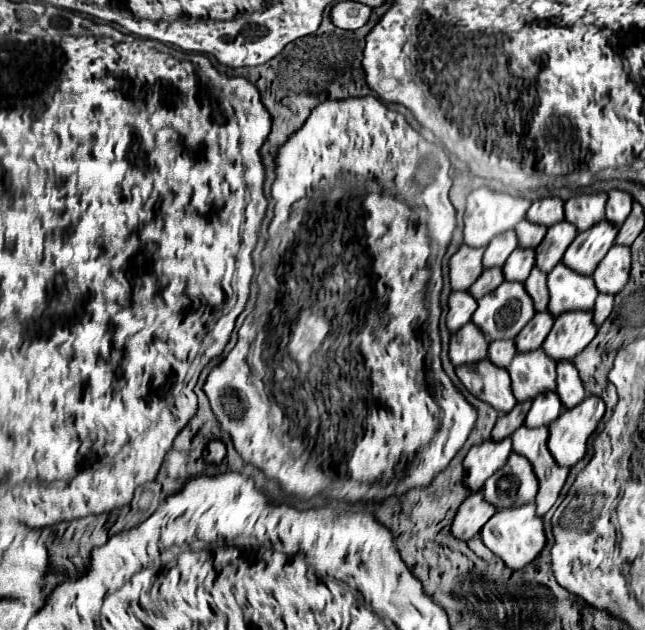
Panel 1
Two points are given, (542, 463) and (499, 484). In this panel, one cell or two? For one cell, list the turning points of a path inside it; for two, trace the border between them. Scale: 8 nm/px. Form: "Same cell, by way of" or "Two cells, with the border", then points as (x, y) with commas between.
Two cells, with the border (512, 453), (520, 454), (529, 460), (533, 467), (533, 472), (537, 475), (539, 489), (534, 503)

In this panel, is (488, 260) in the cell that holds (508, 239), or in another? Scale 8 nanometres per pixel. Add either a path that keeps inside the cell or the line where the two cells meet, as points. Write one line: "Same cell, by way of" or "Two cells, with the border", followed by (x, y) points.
Same cell, by way of (499, 248)

